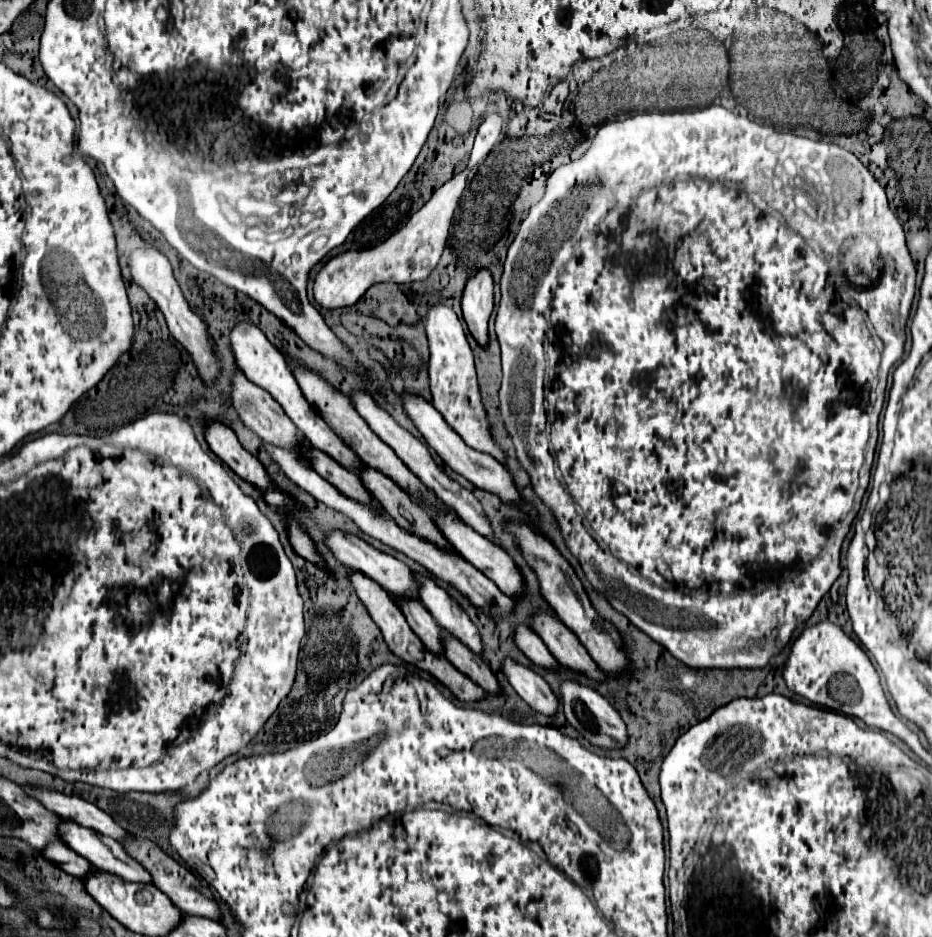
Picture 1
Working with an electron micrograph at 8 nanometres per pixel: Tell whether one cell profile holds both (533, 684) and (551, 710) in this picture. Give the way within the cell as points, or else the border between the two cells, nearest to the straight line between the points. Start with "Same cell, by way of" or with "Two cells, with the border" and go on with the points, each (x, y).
Same cell, by way of (543, 702)

